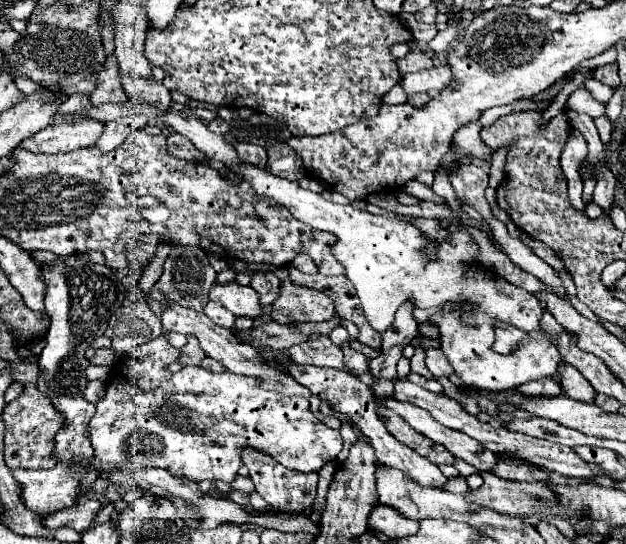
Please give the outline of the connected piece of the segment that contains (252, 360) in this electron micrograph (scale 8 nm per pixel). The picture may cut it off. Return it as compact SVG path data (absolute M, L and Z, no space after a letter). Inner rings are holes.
M156 288L150 290L150 296L158 302L164 302L168 306L168 310L162 314L162 326L164 326L164 332L178 332L178 334L184 334L184 336L196 336L200 340L200 348L206 352L206 356L222 362L226 366L226 370L230 372L236 372L236 374L246 374L246 376L258 376L262 378L262 384L264 388L270 388L270 390L278 390L278 392L284 392L286 396L304 396L304 398L310 398L310 390L306 390L306 386L298 386L298 382L294 382L290 376L282 374L282 372L276 372L274 368L268 368L264 366L264 360L256 354L256 350L238 340L238 336L234 336L228 328L224 326L218 326L214 324L208 316L204 314L196 314L194 310L190 308L182 308L182 306L176 306L172 302L168 302Z

